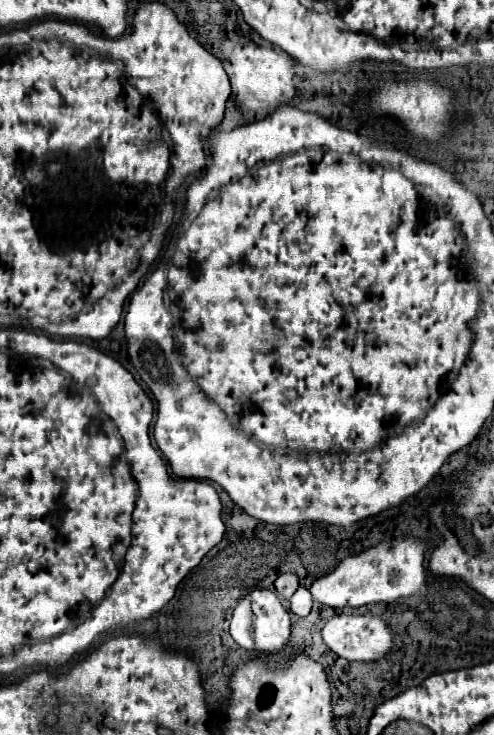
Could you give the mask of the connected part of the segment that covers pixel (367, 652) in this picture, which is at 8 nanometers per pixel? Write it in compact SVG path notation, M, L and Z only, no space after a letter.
M374 614L334 616L322 628L322 638L332 652L336 652L340 658L346 658L350 662L354 662L354 660L356 662L376 662L394 650L394 634L392 634L390 626L380 616L374 616Z

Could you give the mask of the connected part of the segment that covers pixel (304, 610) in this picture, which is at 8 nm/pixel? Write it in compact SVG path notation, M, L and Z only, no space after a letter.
M300 586L294 596L290 598L290 610L296 614L296 616L308 616L310 614L310 608L312 608L312 594L308 592L308 588Z

